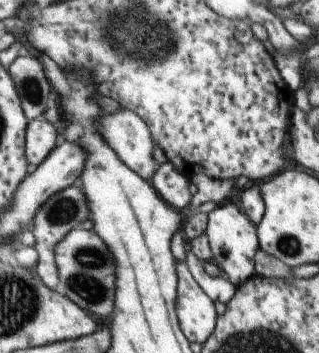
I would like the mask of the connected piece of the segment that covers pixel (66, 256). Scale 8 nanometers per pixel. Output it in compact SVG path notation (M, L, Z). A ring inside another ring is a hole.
M72 229L57 242L53 250L59 286L57 292L68 298L87 314L109 316L111 314L111 290L113 290L113 258L101 244L99 236L91 230Z

